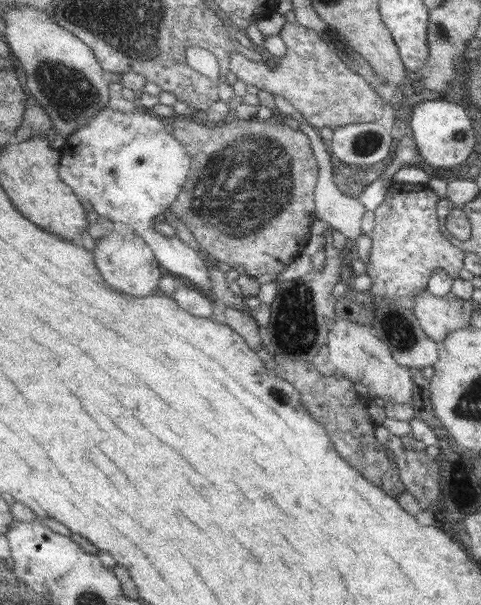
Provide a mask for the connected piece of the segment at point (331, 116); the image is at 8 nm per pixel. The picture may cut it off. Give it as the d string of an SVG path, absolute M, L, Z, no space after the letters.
M288 24L281 36L288 50L286 57L278 60L277 68L272 69L266 61L252 61L235 51L231 71L246 84L288 99L306 117L314 132L324 127L336 131L356 123L380 121L386 109L385 101L364 76L351 68L315 29Z

